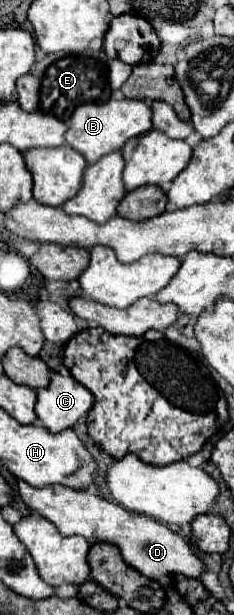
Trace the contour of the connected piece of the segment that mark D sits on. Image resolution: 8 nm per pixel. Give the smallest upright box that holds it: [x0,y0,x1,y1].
[17,481,205,587]

